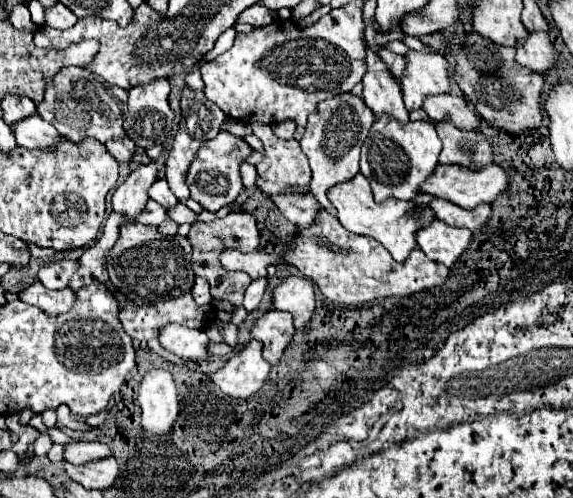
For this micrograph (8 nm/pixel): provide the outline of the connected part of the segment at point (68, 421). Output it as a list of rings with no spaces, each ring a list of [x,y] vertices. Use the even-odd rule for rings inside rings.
[[[58,407],[56,409],[56,415],[58,424],[72,430],[88,431],[93,429],[93,427],[84,422],[76,421],[76,419],[72,417],[69,407]]]

